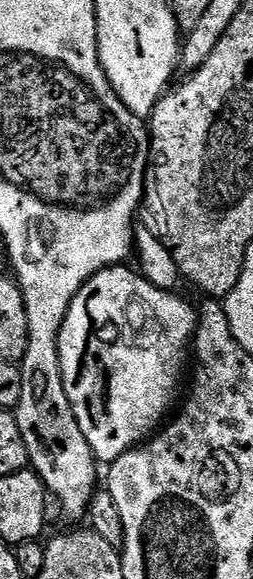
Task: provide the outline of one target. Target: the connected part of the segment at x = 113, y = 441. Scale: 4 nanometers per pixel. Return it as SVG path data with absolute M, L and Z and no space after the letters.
M116 266L89 277L73 298L59 328L59 361L65 394L73 406L77 426L81 426L85 442L89 442L99 462L115 460L144 443L168 419L167 411L174 409L180 399L183 363L186 360L188 363L195 334L196 309L175 296L179 294L154 288L146 276L135 272L130 272L127 266Z

